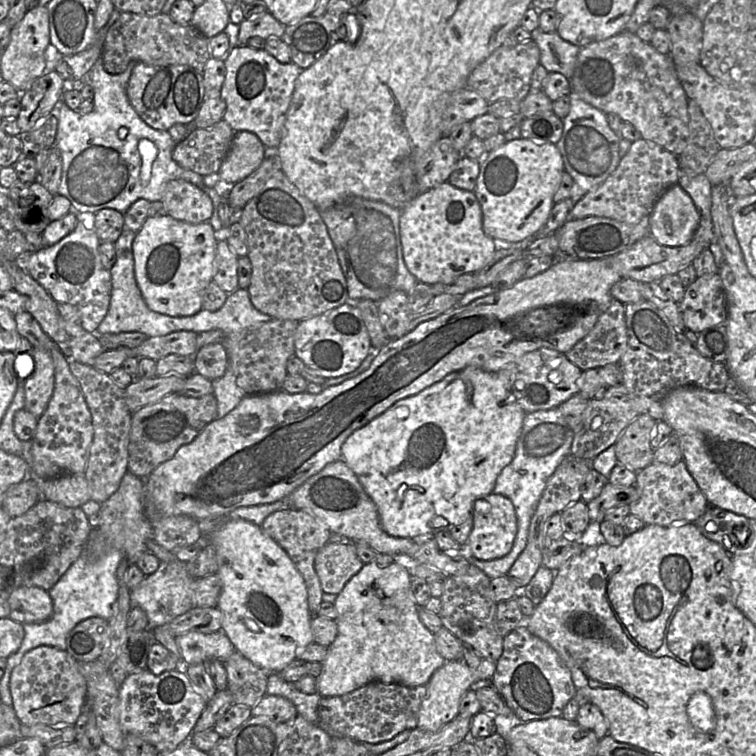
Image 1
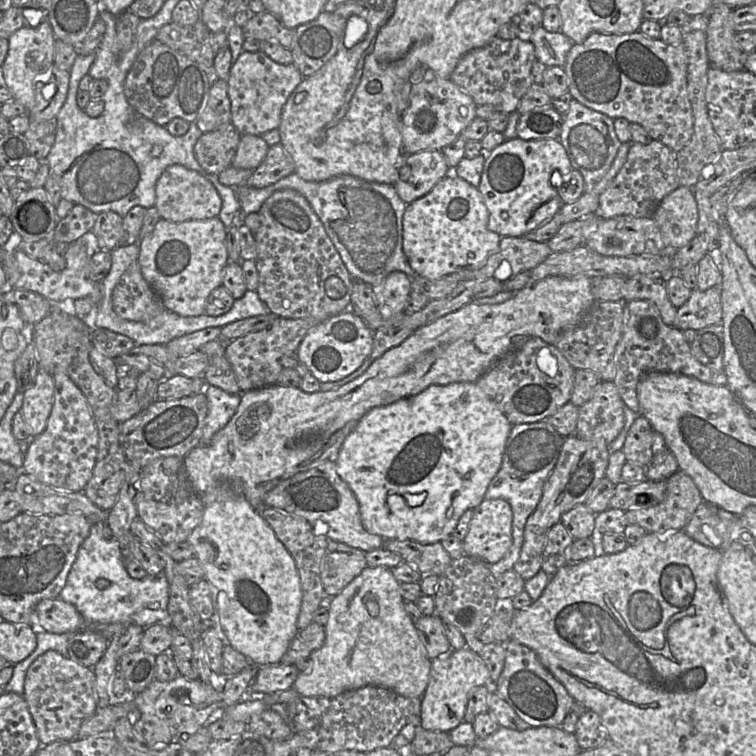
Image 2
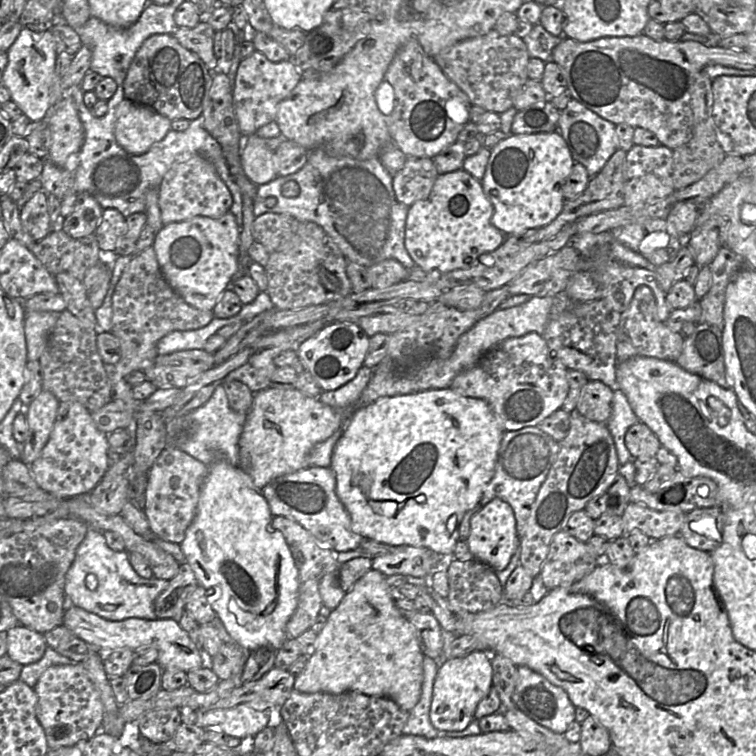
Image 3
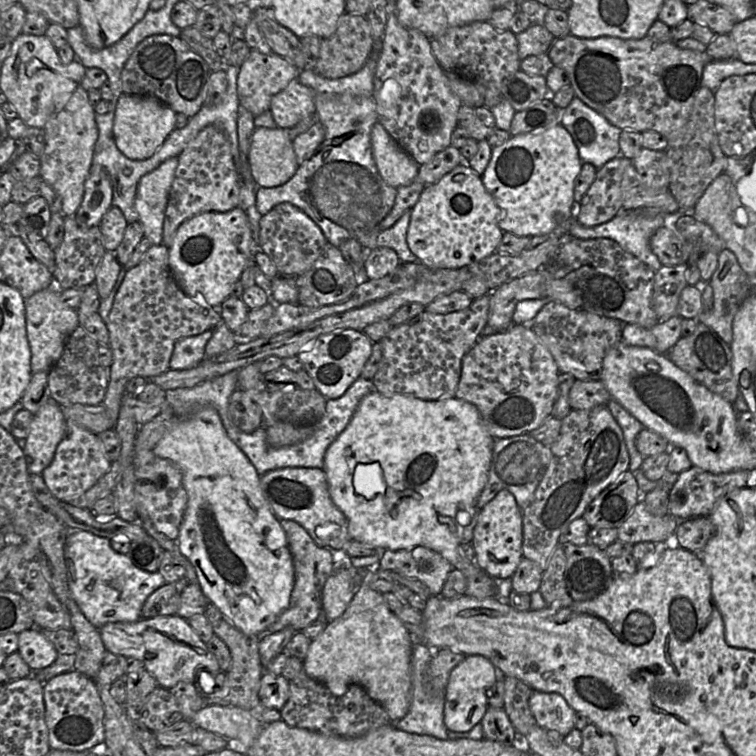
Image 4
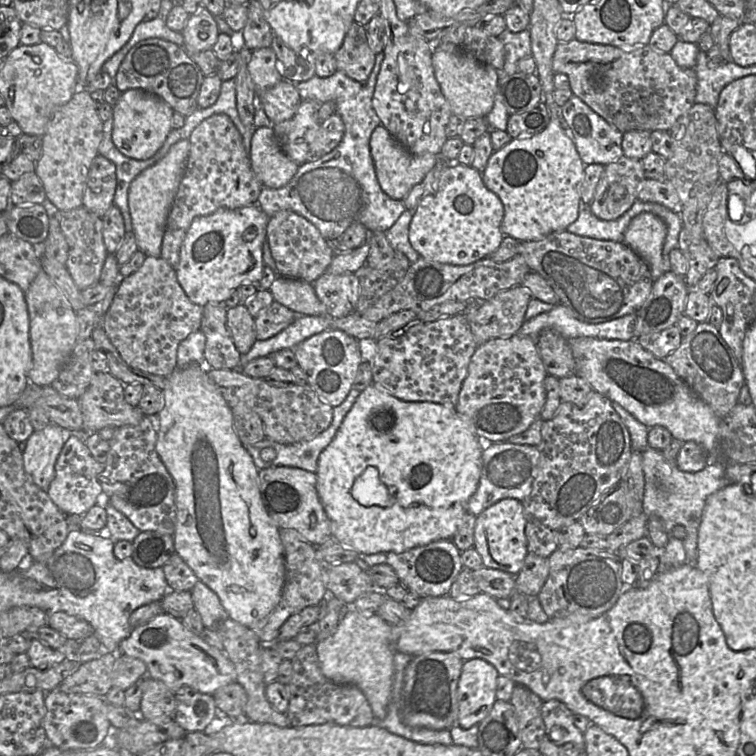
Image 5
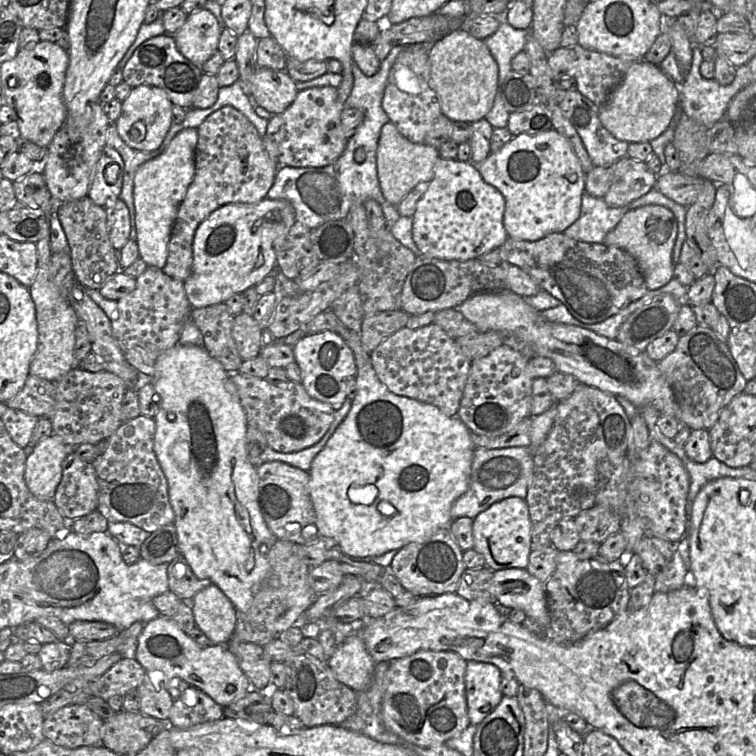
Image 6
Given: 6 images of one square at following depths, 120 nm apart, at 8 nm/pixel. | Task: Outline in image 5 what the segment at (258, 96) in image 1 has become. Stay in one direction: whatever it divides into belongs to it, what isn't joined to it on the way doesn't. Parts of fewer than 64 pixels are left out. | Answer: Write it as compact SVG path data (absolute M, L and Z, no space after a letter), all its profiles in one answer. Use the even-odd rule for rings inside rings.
M271 47L252 51L248 71L255 85L257 96L284 79L276 53Z

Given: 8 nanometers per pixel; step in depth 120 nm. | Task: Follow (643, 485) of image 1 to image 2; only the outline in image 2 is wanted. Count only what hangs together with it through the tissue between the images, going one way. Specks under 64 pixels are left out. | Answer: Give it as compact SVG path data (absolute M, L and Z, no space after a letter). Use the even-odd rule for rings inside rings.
M680 469L665 481L666 497L661 503L625 511L630 524L653 533L685 529L703 498L692 478Z

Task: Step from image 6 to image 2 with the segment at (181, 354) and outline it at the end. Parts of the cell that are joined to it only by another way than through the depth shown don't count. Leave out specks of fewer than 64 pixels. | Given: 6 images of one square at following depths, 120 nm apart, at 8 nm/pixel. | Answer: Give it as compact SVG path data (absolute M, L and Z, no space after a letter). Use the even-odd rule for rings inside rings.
M223 484L222 486L218 487L216 492L206 492L201 494L201 500L204 505L202 521L191 532L187 541L192 545L195 552L195 557L199 560L205 572L205 579L209 582L211 587L215 613L219 617L222 630L229 639L230 645L245 655L250 660L251 664L255 664L259 667L279 664L281 663L281 659L286 653L290 642L299 635L297 620L302 603L302 588L295 560L288 552L284 544L276 537L275 532L263 519L262 515L257 512L256 509L245 499L241 493L240 486L234 486L233 484ZM220 592L224 592L228 598L226 607L221 607L218 603L218 595Z

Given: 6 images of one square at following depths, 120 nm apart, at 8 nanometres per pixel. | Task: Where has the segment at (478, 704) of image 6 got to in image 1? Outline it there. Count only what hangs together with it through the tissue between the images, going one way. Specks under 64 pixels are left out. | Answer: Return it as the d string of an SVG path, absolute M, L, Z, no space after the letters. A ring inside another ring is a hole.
M482 659L476 670L470 669L461 661L445 661L426 684L426 695L418 712L417 728L433 733L439 731L459 714L460 699L467 691L479 684L491 684L495 669L496 664L488 659Z

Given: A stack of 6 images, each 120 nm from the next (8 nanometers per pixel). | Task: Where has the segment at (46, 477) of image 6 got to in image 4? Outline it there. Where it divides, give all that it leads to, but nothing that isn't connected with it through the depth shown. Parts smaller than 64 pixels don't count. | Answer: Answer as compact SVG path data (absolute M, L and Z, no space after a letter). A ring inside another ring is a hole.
M49 399L32 417L23 454L30 474L41 475L55 455L65 433L60 405Z

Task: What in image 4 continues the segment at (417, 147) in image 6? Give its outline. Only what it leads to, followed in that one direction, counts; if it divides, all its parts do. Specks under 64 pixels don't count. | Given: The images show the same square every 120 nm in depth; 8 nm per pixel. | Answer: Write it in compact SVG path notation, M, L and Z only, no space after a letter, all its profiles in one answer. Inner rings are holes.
M376 123L372 128L371 146L375 165L386 184L398 189L417 179L419 165L379 123Z

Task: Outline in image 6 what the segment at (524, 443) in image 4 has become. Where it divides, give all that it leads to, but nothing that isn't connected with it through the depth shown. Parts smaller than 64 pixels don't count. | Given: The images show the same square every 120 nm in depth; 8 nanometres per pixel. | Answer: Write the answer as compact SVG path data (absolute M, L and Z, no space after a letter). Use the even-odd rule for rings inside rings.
M509 447L497 449L476 448L471 467L471 478L467 491L452 505L451 517L474 519L494 503L508 497L525 499L532 480L534 459L528 447Z

